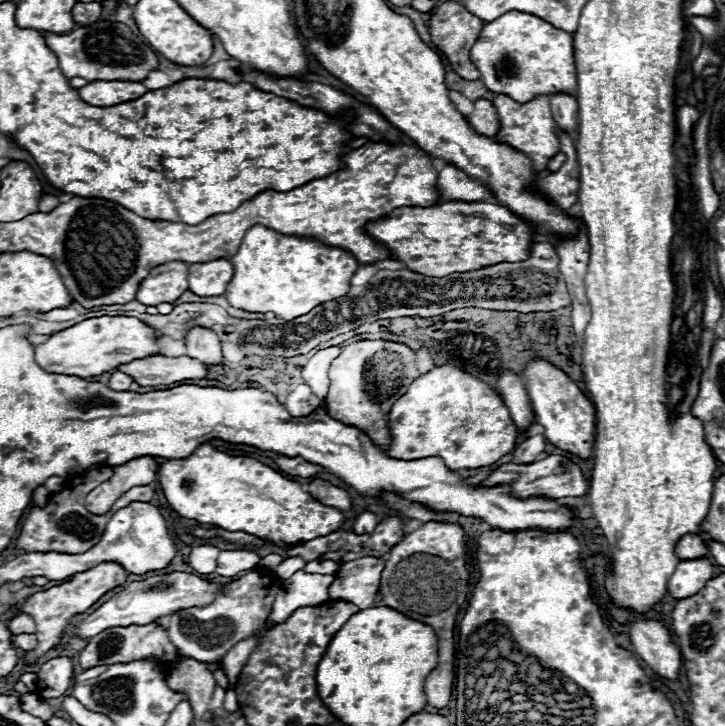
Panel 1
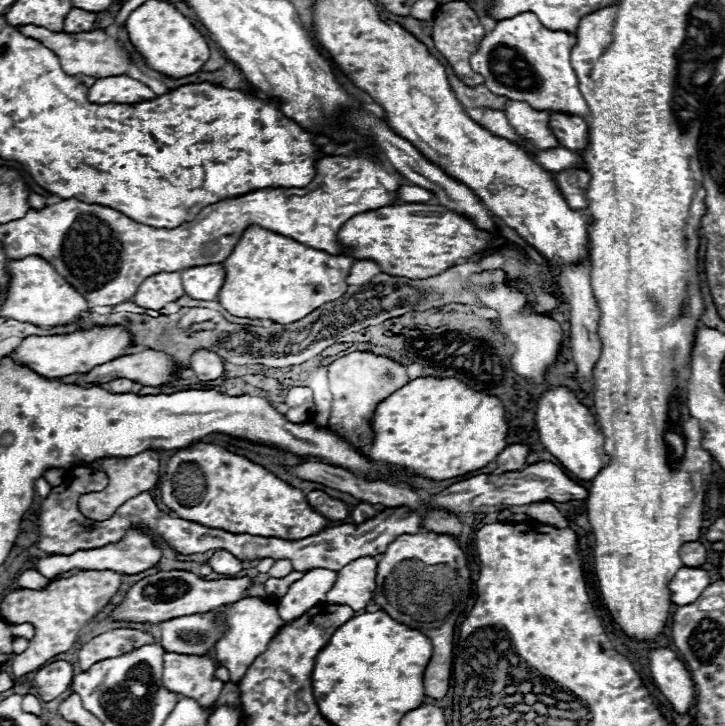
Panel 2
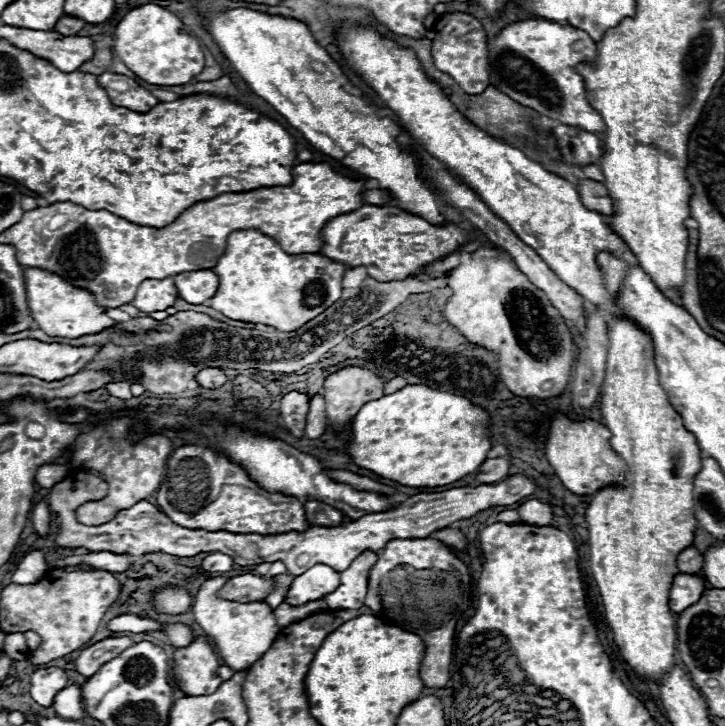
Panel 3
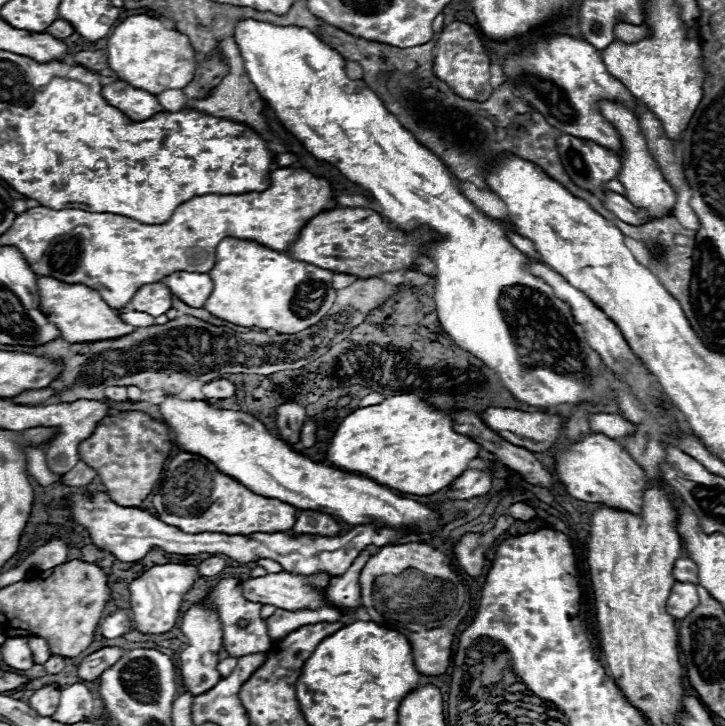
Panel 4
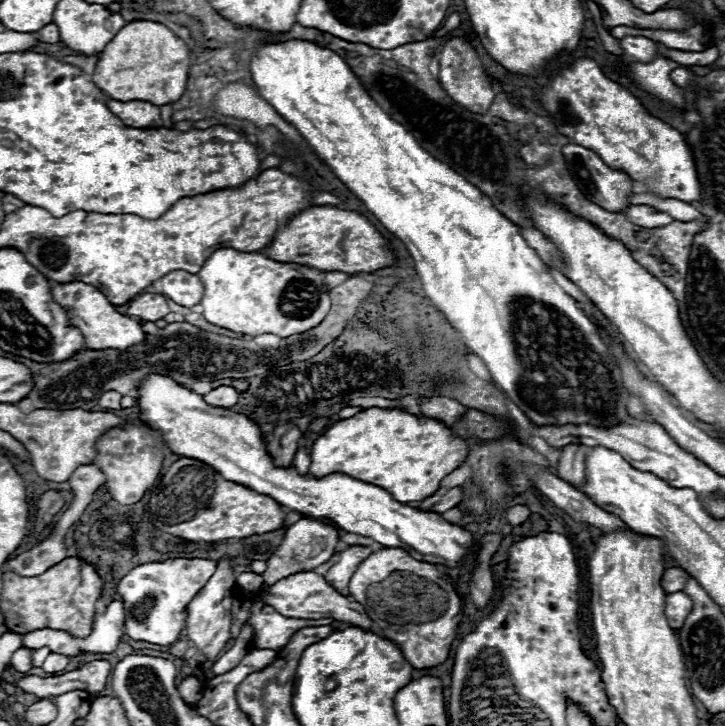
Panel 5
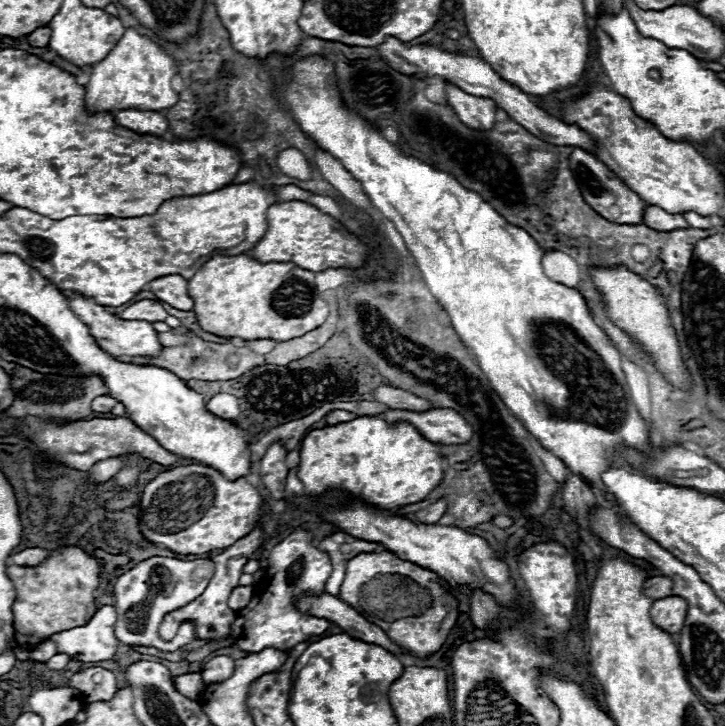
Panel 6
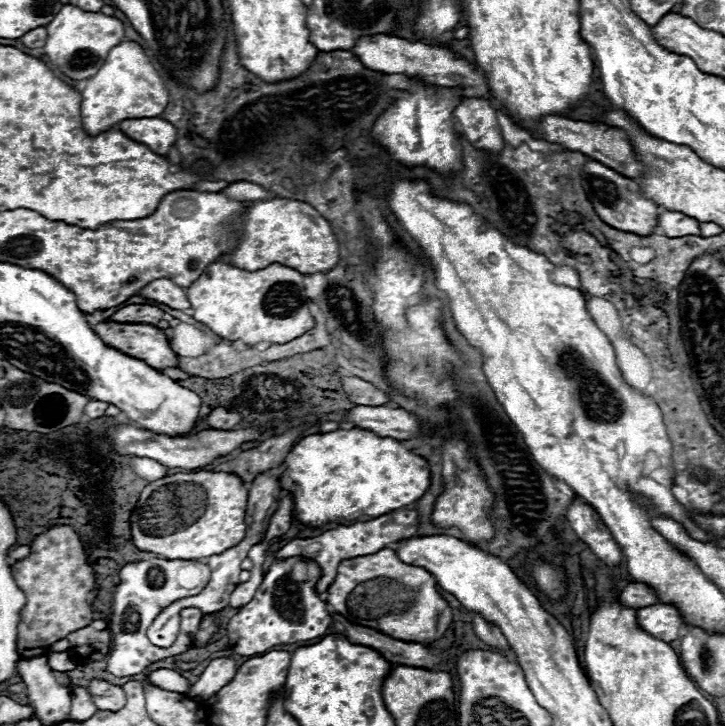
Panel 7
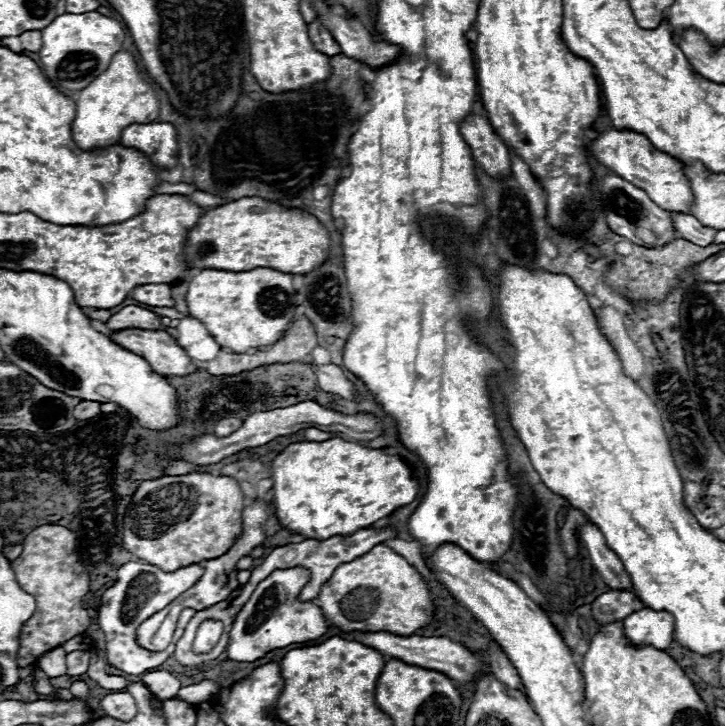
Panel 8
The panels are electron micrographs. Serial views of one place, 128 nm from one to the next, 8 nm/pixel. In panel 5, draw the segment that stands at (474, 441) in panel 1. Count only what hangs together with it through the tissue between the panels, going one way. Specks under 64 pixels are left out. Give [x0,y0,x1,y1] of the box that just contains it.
[308,408,468,502]

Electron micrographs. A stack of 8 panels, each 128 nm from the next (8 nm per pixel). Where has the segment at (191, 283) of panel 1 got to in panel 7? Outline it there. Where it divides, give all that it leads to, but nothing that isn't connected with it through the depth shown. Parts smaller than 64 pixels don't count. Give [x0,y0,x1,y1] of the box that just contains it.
[138,280,190,310]

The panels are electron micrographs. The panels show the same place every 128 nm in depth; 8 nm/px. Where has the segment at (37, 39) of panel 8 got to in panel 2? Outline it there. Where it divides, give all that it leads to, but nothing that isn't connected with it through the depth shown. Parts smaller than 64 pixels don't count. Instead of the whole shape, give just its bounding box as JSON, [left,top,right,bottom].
[64,8,96,34]

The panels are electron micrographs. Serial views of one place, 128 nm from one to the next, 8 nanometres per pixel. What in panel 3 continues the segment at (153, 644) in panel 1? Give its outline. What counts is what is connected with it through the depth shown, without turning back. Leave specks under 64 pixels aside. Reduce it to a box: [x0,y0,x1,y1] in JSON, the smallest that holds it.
[76,636,134,678]

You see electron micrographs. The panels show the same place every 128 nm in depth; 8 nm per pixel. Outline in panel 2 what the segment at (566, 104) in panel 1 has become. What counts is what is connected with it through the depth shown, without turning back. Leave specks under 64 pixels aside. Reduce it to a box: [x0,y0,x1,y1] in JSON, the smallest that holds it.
[550,114,588,152]

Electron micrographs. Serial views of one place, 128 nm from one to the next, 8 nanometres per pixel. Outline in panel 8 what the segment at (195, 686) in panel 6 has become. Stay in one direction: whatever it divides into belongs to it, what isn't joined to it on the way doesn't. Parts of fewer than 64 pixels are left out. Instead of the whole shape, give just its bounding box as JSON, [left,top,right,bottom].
[142,672,180,700]

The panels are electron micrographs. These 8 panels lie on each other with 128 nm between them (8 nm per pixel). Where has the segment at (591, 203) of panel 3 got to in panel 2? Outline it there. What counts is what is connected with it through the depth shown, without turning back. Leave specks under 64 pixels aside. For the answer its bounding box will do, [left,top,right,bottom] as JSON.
[556,170,590,208]

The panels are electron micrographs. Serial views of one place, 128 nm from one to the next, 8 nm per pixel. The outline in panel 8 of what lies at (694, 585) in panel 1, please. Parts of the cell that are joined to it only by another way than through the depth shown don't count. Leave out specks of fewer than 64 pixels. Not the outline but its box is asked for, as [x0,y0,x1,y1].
[624,608,674,650]

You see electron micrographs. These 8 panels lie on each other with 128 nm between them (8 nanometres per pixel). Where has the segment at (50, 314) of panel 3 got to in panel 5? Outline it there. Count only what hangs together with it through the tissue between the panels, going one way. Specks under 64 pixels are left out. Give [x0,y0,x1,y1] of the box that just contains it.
[52,282,146,350]

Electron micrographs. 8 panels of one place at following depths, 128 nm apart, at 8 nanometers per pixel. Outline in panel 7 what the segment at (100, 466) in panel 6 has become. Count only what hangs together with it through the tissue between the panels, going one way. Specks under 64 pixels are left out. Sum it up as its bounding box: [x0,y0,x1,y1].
[132,458,170,480]

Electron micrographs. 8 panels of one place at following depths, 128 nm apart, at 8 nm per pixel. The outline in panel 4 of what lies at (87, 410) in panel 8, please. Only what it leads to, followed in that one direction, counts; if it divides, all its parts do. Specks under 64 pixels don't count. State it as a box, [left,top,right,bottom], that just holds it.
[106,386,128,402]

